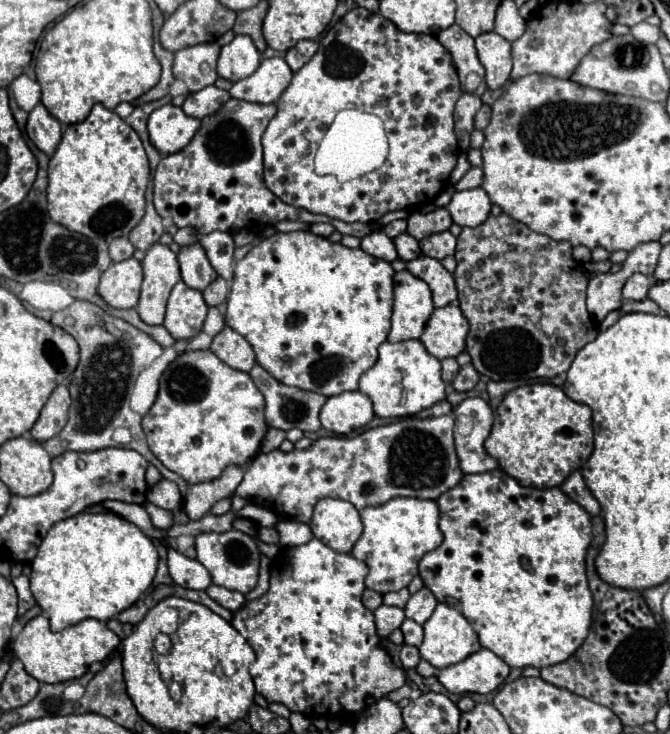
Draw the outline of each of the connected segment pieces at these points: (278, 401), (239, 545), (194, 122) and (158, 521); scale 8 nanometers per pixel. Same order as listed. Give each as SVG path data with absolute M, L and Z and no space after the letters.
M256 364L250 370L250 376L252 376L256 388L262 392L262 396L266 400L266 412L264 414L266 414L268 426L280 428L280 430L300 428L302 432L316 432L316 430L320 430L320 418L318 418L318 414L320 414L320 408L324 406L324 402L328 400L326 396L316 394L316 392L306 392L306 390L300 390L300 388L290 388L290 386L278 382L260 364Z
M228 530L222 534L206 532L206 534L196 536L196 550L198 550L198 562L202 562L206 566L214 584L224 586L228 590L238 590L242 594L248 594L256 586L260 550L252 536L248 536L240 530Z
M164 104L156 108L148 118L148 134L152 146L162 154L180 152L200 128L200 120L186 116L180 106Z
M144 502L142 506L146 508L146 512L148 512L148 516L150 516L150 520L152 520L152 524L154 524L156 528L168 530L168 528L174 524L174 514L172 514L170 510L158 508L158 506L150 504L150 502Z

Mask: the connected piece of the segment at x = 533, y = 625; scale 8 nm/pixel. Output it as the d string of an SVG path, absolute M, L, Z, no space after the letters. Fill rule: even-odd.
M496 468L492 472L484 472L484 474L464 476L458 486L450 488L448 492L444 492L438 498L438 504L440 504L440 530L444 532L444 542L420 560L420 576L424 580L424 586L432 590L432 594L436 596L438 602L444 602L444 604L456 608L458 612L462 612L464 618L476 630L480 644L484 648L492 650L508 666L512 666L512 668L526 668L526 666L546 668L546 666L554 666L554 664L568 660L582 646L582 642L586 640L590 626L592 626L594 600L592 600L592 592L588 588L588 578L586 578L586 550L592 542L590 514L584 508L580 508L580 504L576 504L568 496L564 496L564 492L560 488L544 488L544 490L526 488L518 480L514 480L512 476L502 472L500 468Z

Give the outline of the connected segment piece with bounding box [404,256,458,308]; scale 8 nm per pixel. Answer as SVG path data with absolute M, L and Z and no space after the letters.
M418 256L416 260L404 262L404 266L408 272L412 272L416 278L424 280L430 286L434 306L448 306L458 298L454 276L436 258Z

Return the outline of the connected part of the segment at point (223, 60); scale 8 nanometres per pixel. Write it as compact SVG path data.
M246 34L234 36L234 40L220 50L218 58L218 76L238 82L248 78L260 66L260 52L254 46L252 38Z

